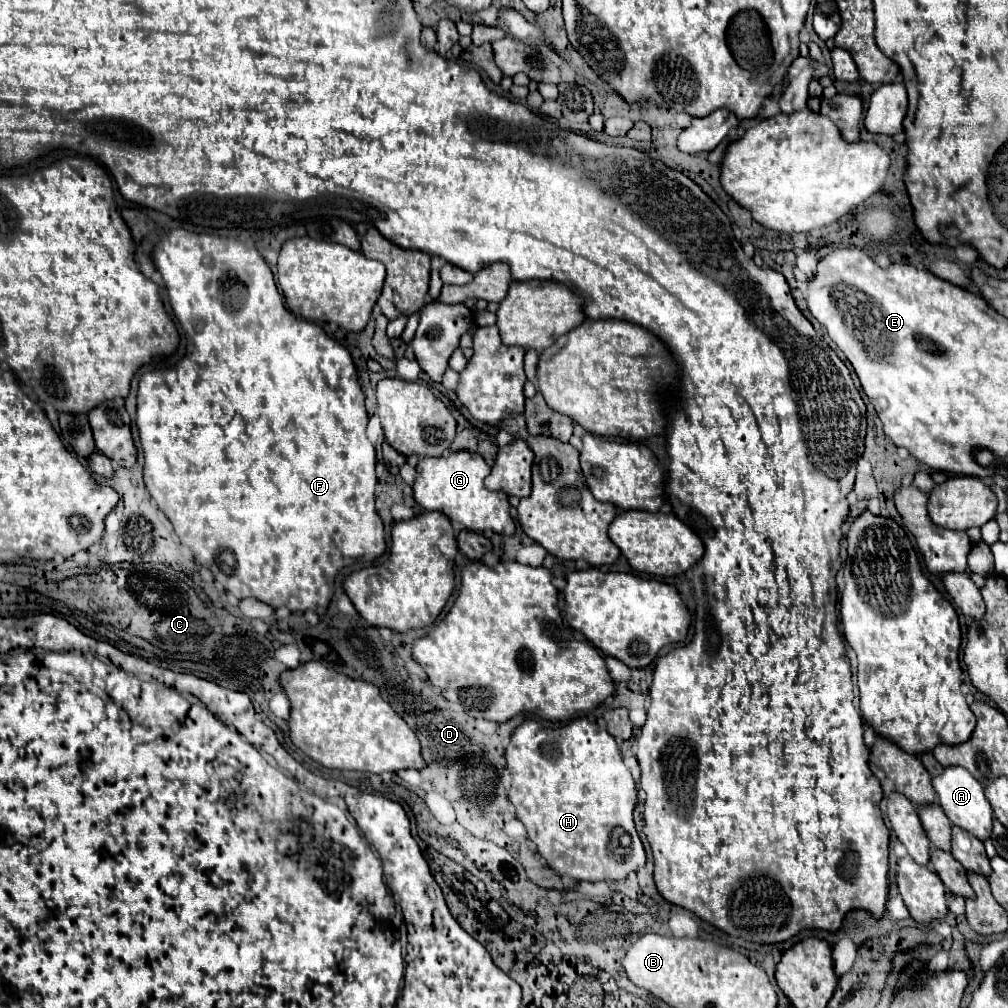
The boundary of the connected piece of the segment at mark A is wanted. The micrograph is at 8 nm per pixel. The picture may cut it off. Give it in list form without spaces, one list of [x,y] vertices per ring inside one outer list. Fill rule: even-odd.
[[[947,766],[939,776],[933,778],[933,788],[939,796],[939,804],[945,810],[945,814],[951,818],[951,822],[959,828],[965,828],[979,840],[987,840],[991,834],[991,822],[993,822],[993,808],[989,800],[983,794],[983,786],[963,768],[963,766]]]

